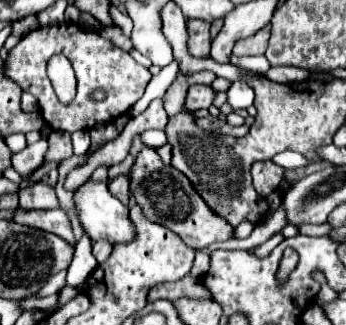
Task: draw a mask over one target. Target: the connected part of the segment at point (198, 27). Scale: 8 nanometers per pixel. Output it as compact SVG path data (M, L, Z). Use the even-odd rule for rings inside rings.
M188 19L188 49L194 57L208 57L210 53L210 23Z

